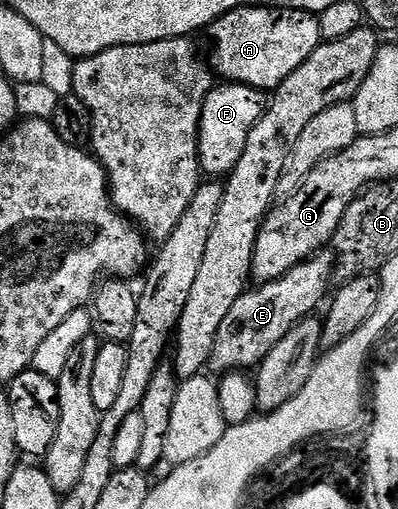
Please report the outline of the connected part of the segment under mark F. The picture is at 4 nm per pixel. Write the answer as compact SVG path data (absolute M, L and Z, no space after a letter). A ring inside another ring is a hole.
M222 83L222 86L211 88L202 101L202 109L198 114L198 151L196 165L203 174L210 177L225 178L234 170L247 135L264 112L264 97L257 89L249 89L246 85Z

